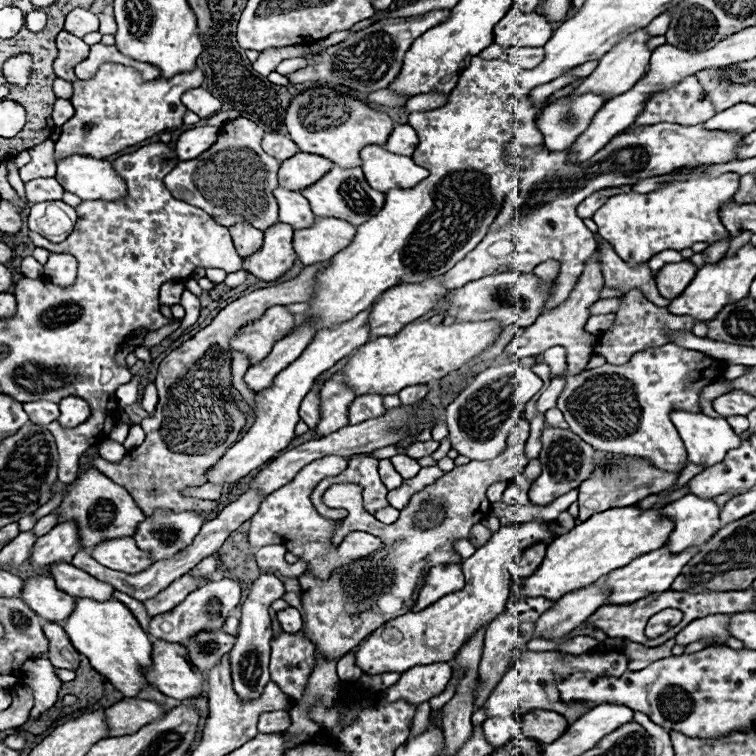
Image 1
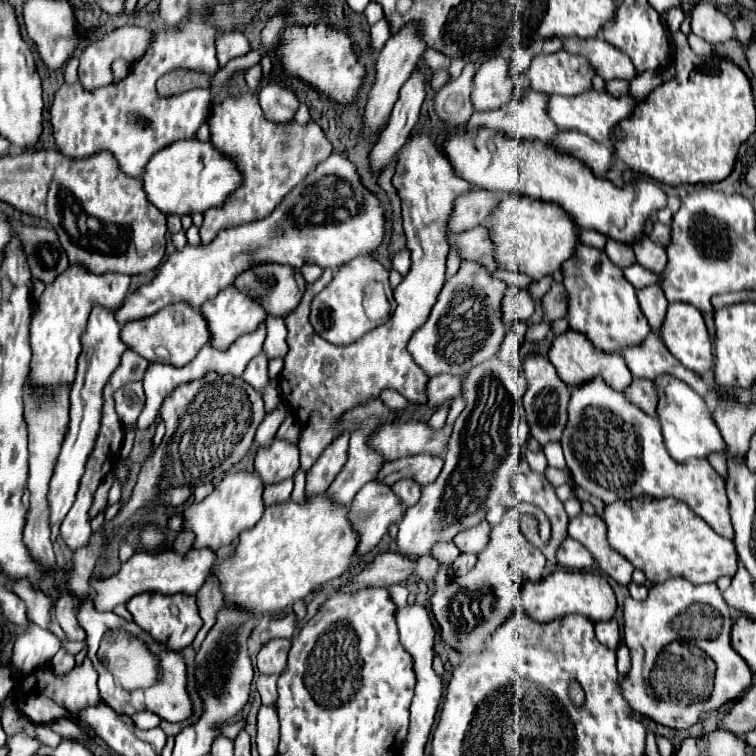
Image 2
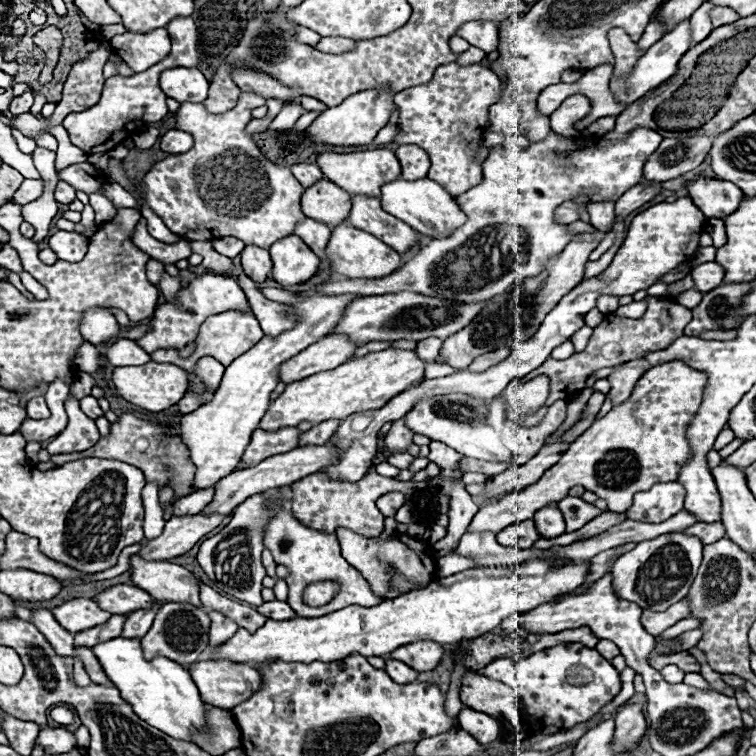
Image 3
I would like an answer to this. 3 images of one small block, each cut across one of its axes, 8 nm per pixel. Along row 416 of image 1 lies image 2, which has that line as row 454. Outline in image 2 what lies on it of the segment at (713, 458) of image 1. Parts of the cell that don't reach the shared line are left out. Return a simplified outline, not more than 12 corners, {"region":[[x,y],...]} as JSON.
{"region":[[664,374],[658,420],[670,456],[708,460],[726,442],[704,398]]}

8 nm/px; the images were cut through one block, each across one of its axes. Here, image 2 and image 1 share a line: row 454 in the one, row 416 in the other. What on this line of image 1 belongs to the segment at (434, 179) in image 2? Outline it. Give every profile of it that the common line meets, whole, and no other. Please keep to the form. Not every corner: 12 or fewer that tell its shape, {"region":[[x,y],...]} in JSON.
{"region":[[318,392],[302,400],[300,420],[314,428],[320,420]]}

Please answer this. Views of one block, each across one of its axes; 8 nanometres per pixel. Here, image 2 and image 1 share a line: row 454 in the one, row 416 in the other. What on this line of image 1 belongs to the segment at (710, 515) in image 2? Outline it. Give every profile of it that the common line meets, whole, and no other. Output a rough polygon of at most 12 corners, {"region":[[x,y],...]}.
{"region":[[664,344],[566,376],[594,450],[680,472],[670,412],[702,412],[726,362]]}

